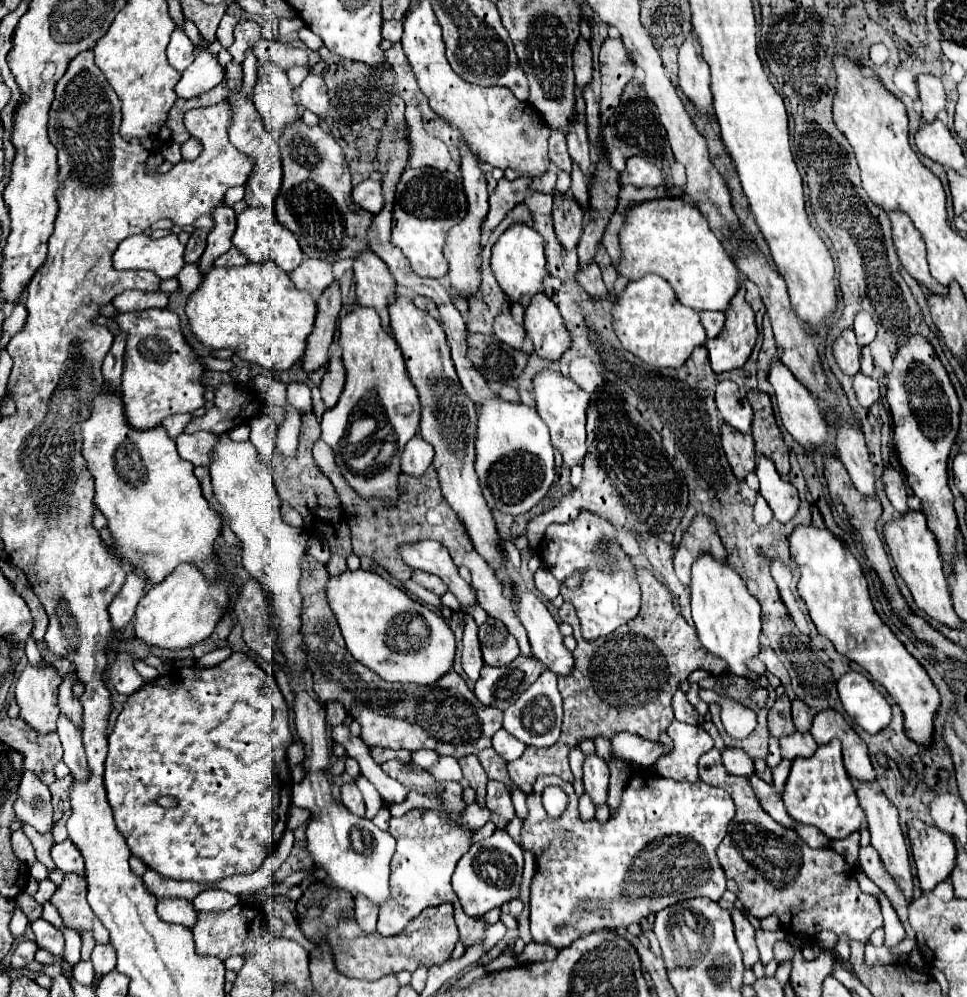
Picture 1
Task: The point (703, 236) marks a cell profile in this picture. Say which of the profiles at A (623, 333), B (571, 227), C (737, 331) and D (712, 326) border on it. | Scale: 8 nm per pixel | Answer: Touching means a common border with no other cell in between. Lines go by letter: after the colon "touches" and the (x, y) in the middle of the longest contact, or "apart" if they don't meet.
A: touches (670, 286)
B: apart
C: touches (733, 296)
D: touches (711, 310)

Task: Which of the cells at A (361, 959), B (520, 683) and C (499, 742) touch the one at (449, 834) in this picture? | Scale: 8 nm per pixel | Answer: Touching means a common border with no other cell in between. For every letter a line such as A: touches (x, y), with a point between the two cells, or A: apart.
A: touches (420, 913)
B: apart
C: apart

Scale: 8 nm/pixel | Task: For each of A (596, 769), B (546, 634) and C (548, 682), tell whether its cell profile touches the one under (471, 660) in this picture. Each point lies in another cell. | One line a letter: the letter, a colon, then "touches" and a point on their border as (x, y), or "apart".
A: apart
B: apart
C: apart

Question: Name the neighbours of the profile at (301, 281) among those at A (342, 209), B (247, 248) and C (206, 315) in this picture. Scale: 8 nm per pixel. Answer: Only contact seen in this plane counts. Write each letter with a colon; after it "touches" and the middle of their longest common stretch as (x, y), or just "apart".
A: touches (320, 258)
B: touches (297, 266)
C: touches (299, 288)

